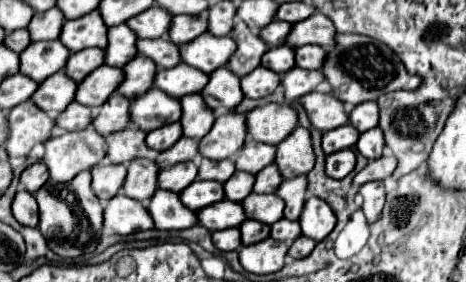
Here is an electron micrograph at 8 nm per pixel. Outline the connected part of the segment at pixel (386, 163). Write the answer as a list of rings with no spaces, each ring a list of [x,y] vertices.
[[[386,148],[382,158],[378,158],[378,160],[370,160],[368,166],[366,166],[362,172],[356,174],[356,178],[354,178],[354,186],[360,188],[362,184],[366,184],[366,182],[370,182],[370,180],[384,180],[384,178],[392,176],[392,172],[396,170],[396,164],[398,164],[398,160],[394,158],[392,150]]]

